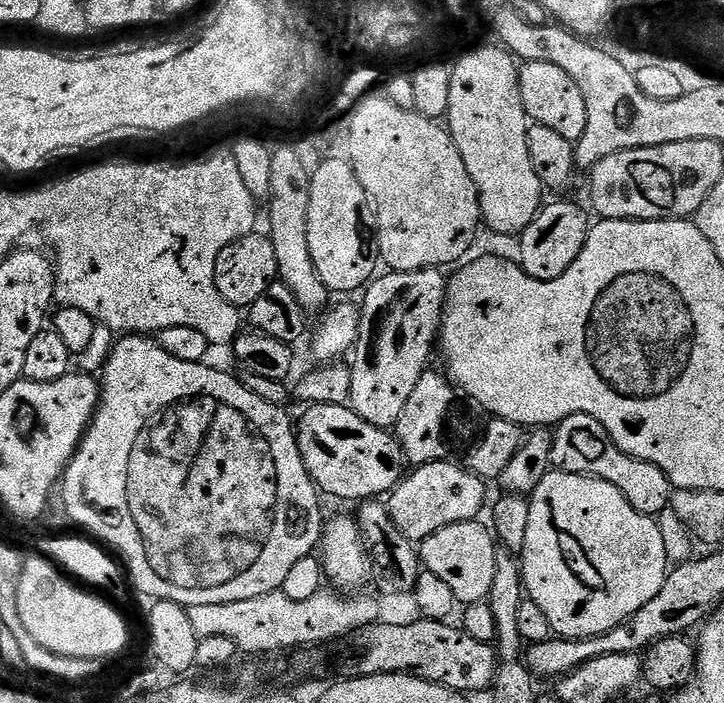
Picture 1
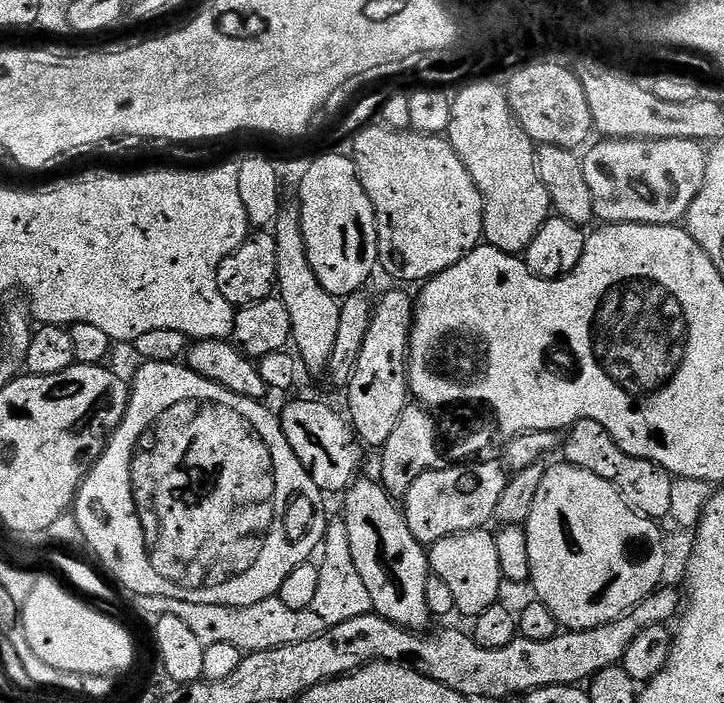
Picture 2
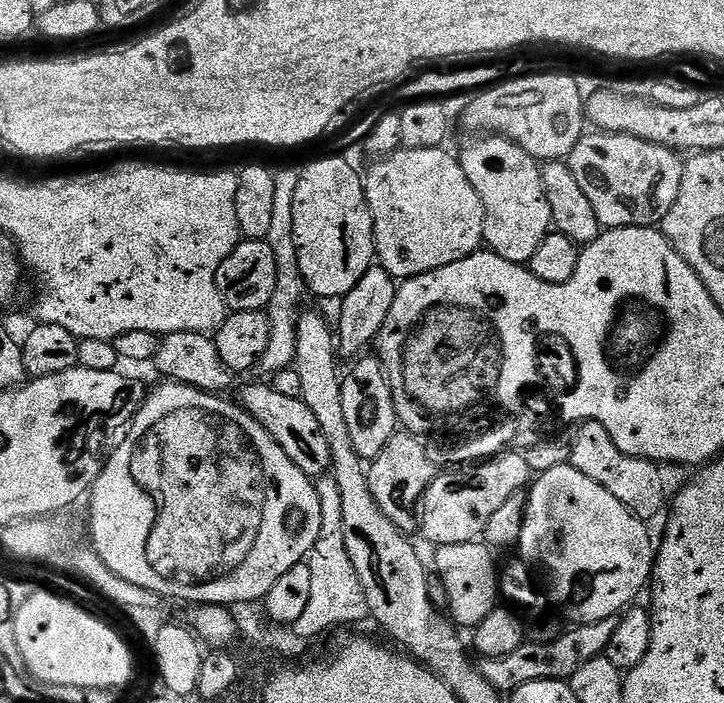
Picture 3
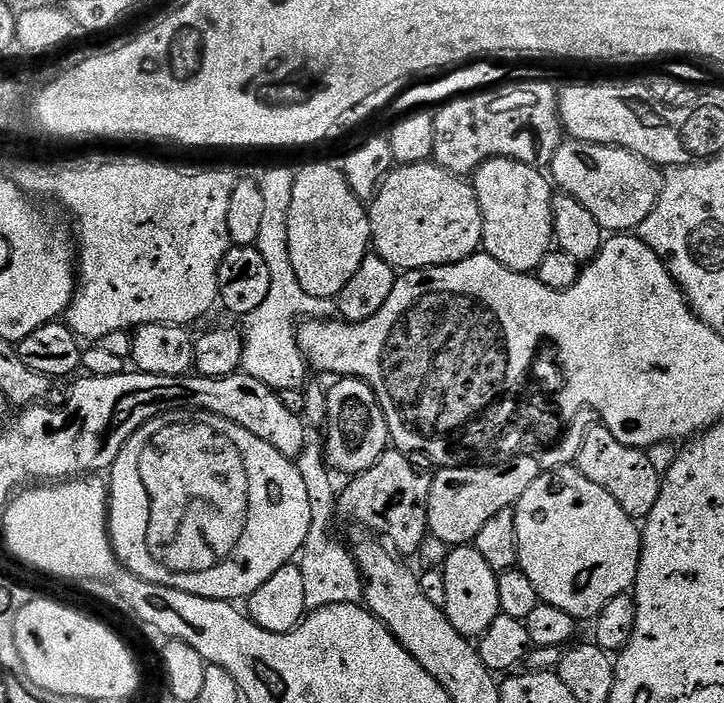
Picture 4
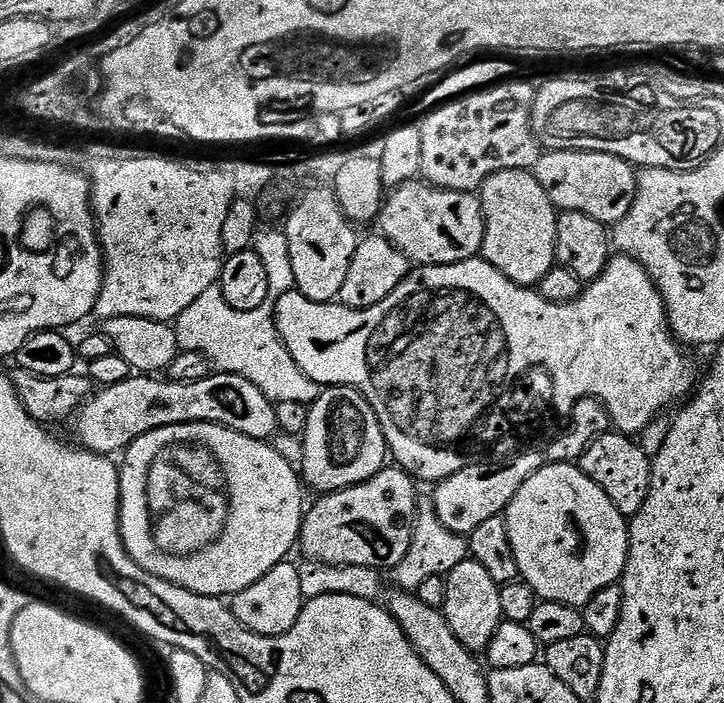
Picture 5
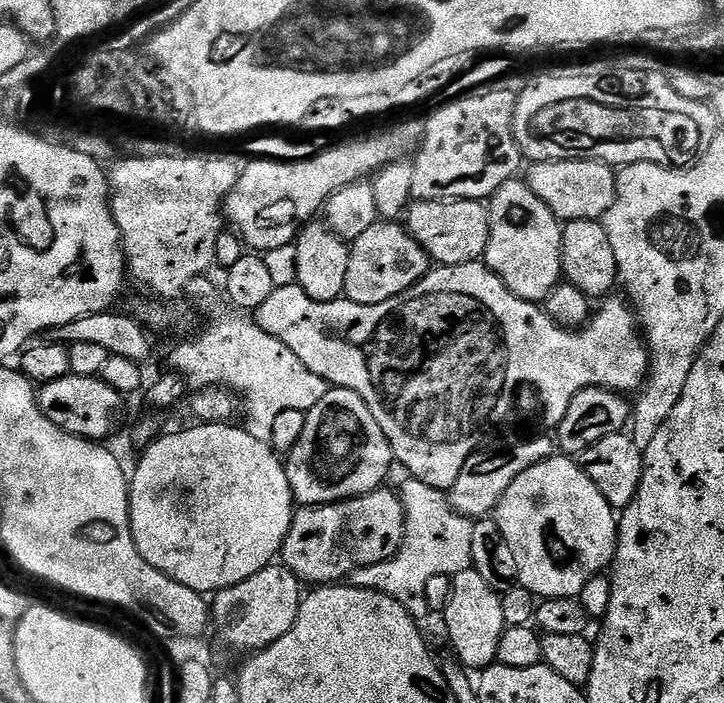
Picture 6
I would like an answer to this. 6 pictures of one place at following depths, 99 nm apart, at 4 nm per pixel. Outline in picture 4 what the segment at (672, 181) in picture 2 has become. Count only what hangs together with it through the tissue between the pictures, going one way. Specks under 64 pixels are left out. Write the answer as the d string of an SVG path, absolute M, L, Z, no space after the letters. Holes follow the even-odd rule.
M571 138L565 139L554 154L550 165L550 180L563 195L578 198L578 202L582 202L582 206L594 214L594 218L608 234L628 234L639 229L640 224L646 222L654 210L664 185L661 169L646 158L625 148L611 148L605 144L591 144Z

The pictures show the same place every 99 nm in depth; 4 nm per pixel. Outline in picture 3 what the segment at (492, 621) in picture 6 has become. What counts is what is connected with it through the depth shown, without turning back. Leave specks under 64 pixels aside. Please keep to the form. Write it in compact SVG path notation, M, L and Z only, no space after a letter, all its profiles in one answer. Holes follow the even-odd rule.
M471 540L461 544L441 544L435 549L435 552L435 571L442 574L444 579L448 599L447 611L450 613L451 619L461 629L475 629L476 625L482 622L482 618L486 618L486 614L490 614L498 606L498 560L492 557L495 556L493 549L483 542Z

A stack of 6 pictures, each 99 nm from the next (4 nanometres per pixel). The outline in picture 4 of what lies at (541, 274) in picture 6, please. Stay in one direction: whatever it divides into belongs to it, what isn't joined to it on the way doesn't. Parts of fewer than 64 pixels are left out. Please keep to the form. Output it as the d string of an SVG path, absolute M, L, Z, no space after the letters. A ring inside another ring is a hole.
M511 156L495 157L476 169L470 183L476 190L484 223L483 251L515 272L535 273L553 247L553 185L539 167L523 164Z

